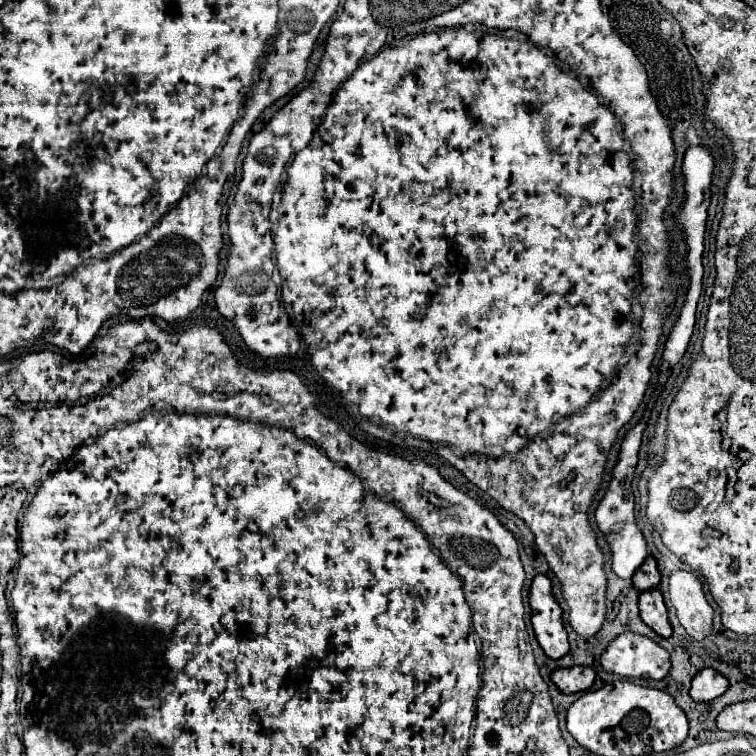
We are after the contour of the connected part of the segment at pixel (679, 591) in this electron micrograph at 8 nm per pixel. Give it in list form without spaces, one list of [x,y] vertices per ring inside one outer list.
[[[675,571],[669,577],[669,595],[689,637],[703,641],[713,631],[713,609],[705,599],[701,581],[689,571]]]

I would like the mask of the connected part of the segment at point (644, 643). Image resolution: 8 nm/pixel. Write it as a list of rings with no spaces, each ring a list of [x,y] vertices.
[[[625,631],[603,651],[601,667],[623,677],[647,677],[659,681],[669,673],[671,663],[669,653],[661,645],[639,633]]]

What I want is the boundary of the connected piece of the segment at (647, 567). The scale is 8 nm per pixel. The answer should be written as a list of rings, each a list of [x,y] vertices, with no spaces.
[[[649,555],[643,565],[635,571],[633,575],[633,585],[639,589],[639,591],[647,591],[647,589],[653,589],[659,585],[659,579],[661,579],[661,573],[657,569],[657,561],[653,555]]]

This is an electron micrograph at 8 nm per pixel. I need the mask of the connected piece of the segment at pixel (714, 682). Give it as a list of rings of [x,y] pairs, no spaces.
[[[703,669],[693,677],[691,685],[691,697],[695,701],[711,701],[719,695],[723,695],[729,687],[729,681],[715,669]]]

